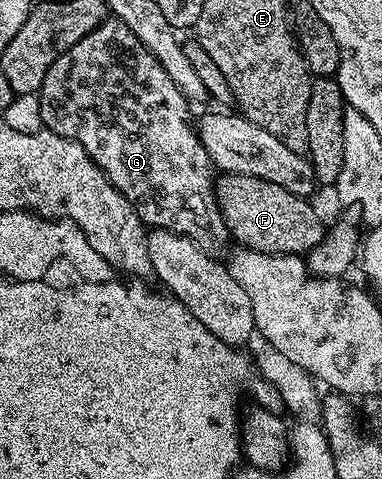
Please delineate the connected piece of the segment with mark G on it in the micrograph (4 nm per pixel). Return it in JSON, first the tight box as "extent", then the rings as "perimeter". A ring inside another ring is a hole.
{"extent":[38,19,224,239],"perimeter":[[[108,19],[101,22],[89,35],[85,35],[85,39],[73,43],[73,47],[69,47],[69,51],[65,51],[51,64],[38,94],[44,126],[53,130],[57,135],[81,143],[81,147],[85,147],[85,151],[91,156],[93,163],[97,163],[97,167],[103,169],[103,174],[111,180],[113,187],[117,187],[117,191],[121,191],[121,195],[125,195],[125,199],[129,199],[129,203],[143,220],[144,226],[183,233],[192,239],[204,239],[203,237],[209,236],[210,233],[224,228],[223,216],[219,213],[219,201],[215,198],[217,170],[209,151],[205,151],[205,147],[201,143],[196,126],[192,122],[191,125],[187,122],[191,117],[190,111],[187,110],[189,102],[177,87],[177,83],[173,83],[173,79],[169,77],[165,67],[161,67],[161,63],[146,49],[141,43],[141,39],[137,39],[137,35],[133,35],[133,31],[129,31],[129,27],[125,27],[125,23]]]}

